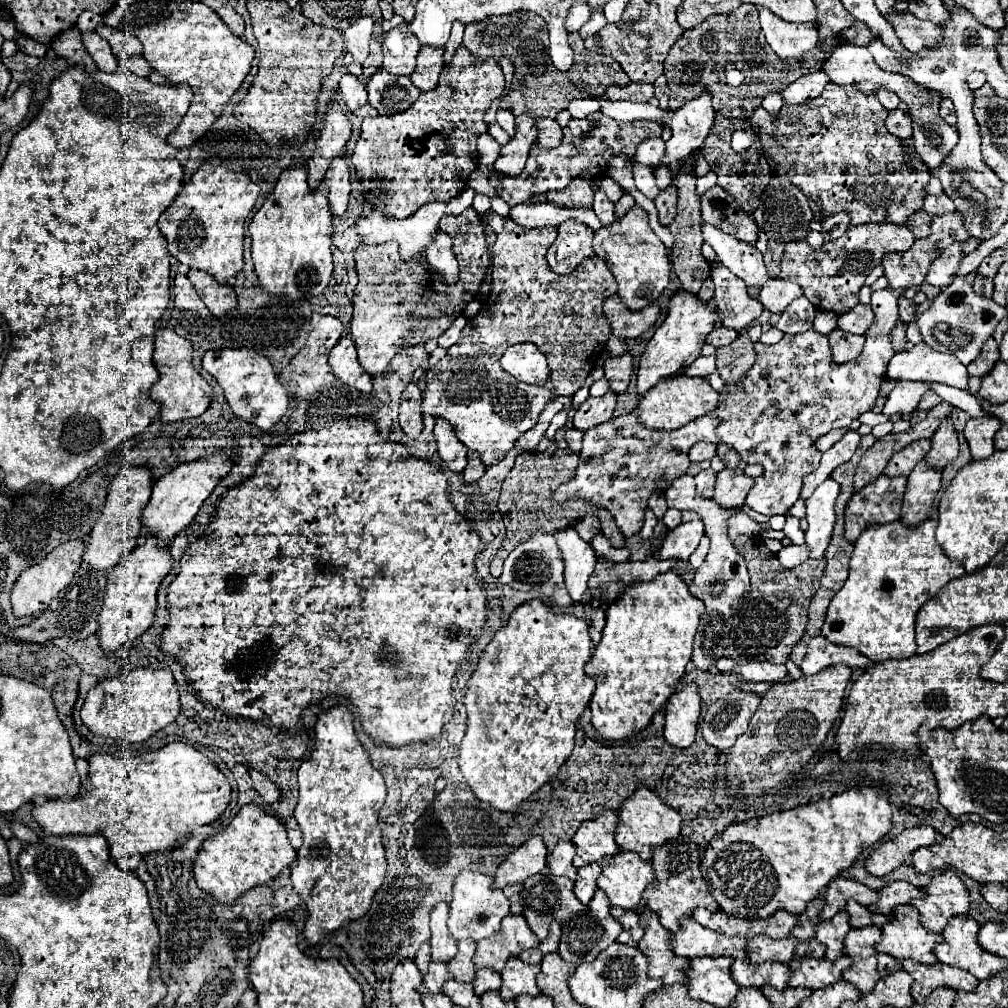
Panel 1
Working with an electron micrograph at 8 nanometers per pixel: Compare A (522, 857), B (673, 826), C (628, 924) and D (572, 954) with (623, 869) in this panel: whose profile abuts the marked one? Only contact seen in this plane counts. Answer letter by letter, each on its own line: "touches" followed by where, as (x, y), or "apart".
A: apart
B: touches (637, 853)
C: touches (623, 908)
D: touches (605, 894)

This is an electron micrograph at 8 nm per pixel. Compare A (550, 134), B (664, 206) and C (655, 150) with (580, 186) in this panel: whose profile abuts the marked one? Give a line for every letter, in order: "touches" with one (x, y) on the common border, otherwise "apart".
A: apart
B: apart
C: apart

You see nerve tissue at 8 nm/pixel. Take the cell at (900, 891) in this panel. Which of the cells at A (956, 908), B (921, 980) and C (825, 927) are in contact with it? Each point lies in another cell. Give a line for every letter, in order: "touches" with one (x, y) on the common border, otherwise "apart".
A: touches (917, 896)
B: apart
C: apart

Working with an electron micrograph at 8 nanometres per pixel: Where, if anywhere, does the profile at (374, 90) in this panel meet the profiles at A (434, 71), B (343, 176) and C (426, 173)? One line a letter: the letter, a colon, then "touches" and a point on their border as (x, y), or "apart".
A: touches (414, 84)
B: apart
C: touches (403, 110)

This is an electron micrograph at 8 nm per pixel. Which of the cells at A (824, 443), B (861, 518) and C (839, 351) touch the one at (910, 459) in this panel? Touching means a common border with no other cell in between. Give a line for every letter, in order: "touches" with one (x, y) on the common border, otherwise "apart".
A: apart
B: touches (894, 476)
C: apart

